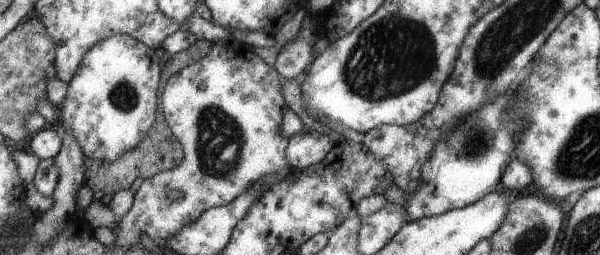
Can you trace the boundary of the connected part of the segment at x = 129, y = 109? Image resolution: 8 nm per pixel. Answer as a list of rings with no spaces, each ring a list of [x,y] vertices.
[[[113,35],[97,43],[86,54],[84,62],[73,79],[67,79],[69,89],[62,108],[57,109],[58,120],[54,128],[61,134],[71,133],[79,141],[87,159],[115,162],[128,150],[133,150],[149,134],[156,121],[159,108],[157,88],[161,84],[159,63],[164,55],[150,49],[142,41],[129,35]]]

